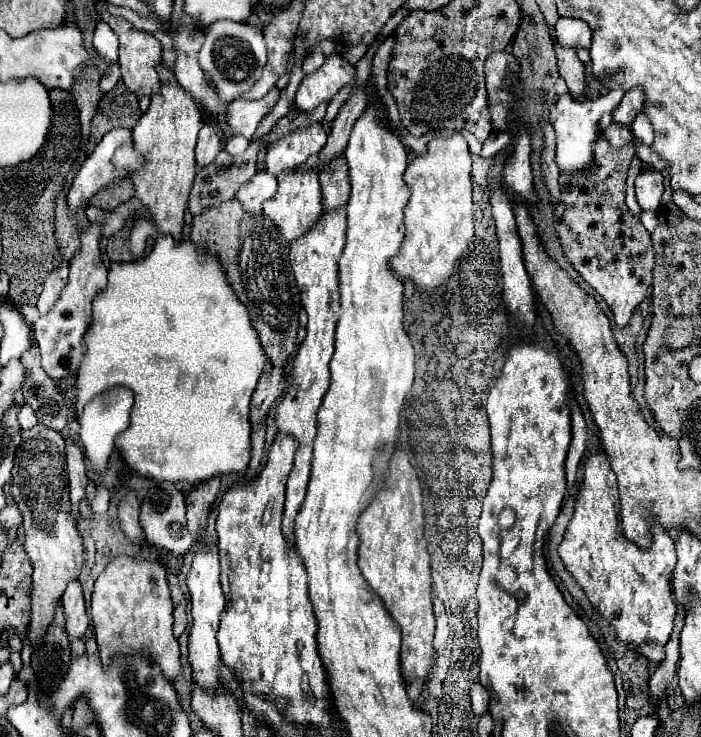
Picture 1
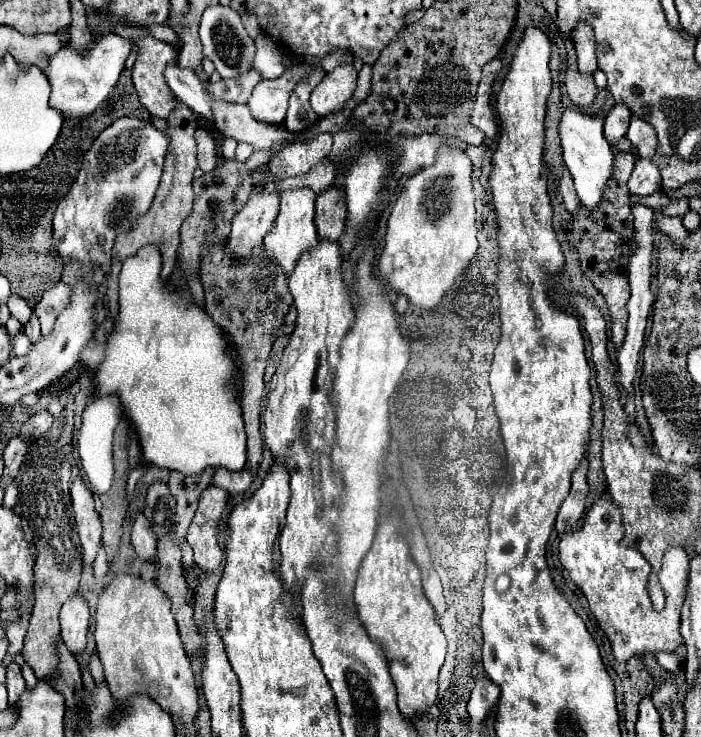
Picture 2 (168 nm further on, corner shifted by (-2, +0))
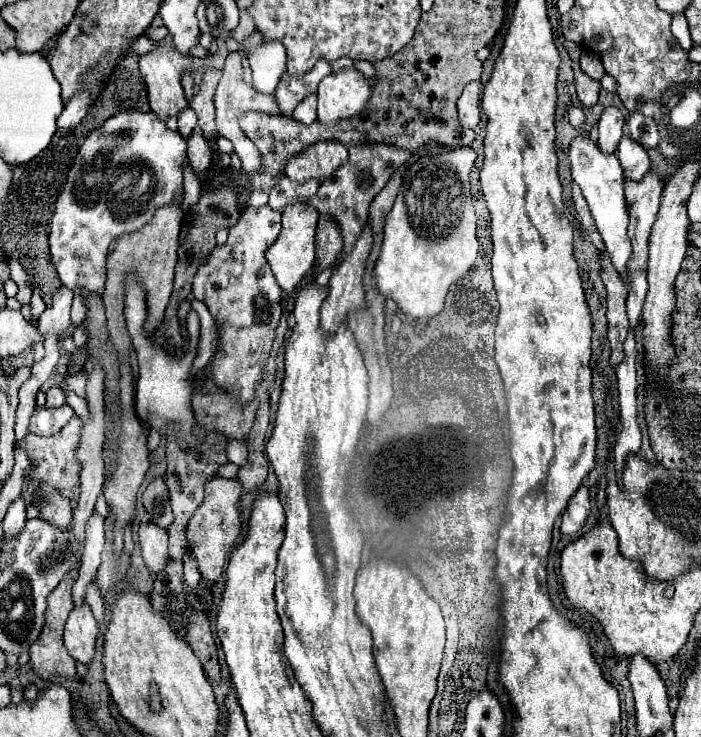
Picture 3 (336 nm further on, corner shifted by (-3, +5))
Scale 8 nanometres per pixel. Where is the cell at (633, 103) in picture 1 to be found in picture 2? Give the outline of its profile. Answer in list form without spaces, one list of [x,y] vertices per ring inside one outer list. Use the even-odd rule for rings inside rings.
[[[616,104],[604,118],[604,136],[610,144],[616,144],[620,138],[626,136],[630,122],[630,112],[624,108],[624,104]]]

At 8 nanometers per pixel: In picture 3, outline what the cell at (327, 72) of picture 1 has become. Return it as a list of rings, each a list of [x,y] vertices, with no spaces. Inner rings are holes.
[[[343,69],[319,83],[317,111],[321,123],[335,123],[357,115],[371,95],[371,87],[357,69]]]

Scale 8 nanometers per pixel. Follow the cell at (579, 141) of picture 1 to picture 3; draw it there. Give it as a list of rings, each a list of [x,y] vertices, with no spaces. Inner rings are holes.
[[[581,133],[579,137],[575,137],[571,141],[569,161],[571,161],[573,181],[583,191],[583,197],[585,197],[585,201],[589,205],[589,211],[591,211],[591,217],[595,219],[595,225],[597,225],[597,229],[603,237],[603,243],[607,247],[605,251],[611,257],[615,269],[625,279],[625,265],[627,265],[627,259],[631,257],[631,243],[629,243],[629,237],[627,237],[629,217],[627,217],[627,203],[625,203],[625,197],[623,197],[625,177],[623,177],[621,163],[615,155],[601,153],[599,147],[591,141],[589,133]]]

